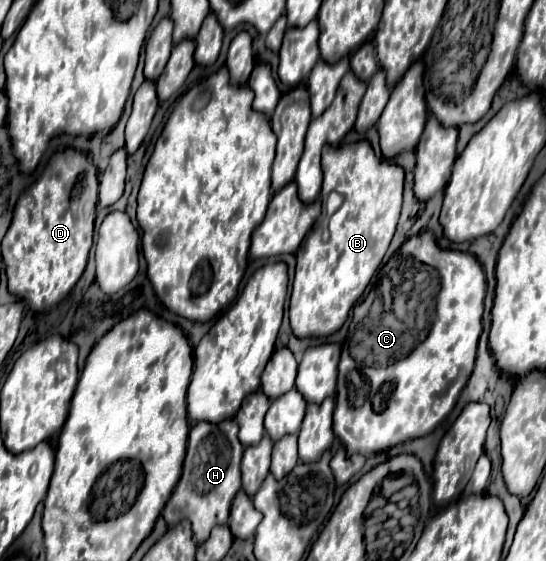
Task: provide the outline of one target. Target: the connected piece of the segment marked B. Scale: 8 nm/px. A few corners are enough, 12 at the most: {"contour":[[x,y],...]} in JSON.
{"contour":[[324,145],[330,241],[296,251],[296,337],[342,327],[396,231],[404,169]]}

